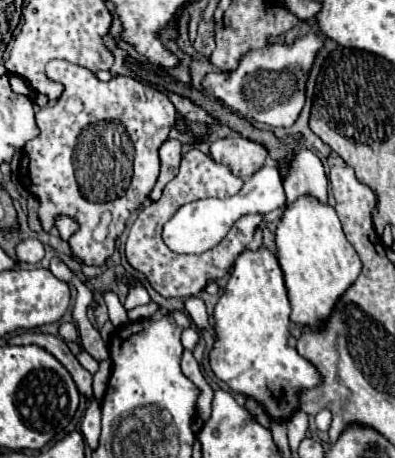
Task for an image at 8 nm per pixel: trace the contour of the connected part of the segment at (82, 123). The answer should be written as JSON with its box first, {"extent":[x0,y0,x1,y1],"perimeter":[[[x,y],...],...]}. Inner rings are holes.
{"extent":[20,59,176,265],"perimeter":[[[60,59],[46,65],[46,75],[62,83],[64,93],[54,107],[36,113],[40,135],[24,145],[20,175],[28,179],[24,187],[40,201],[42,231],[50,231],[58,215],[74,219],[78,223],[78,231],[70,237],[74,257],[86,265],[102,265],[114,253],[114,241],[124,231],[128,217],[156,183],[158,149],[172,131],[176,109],[166,93],[132,77],[114,77],[102,83],[92,71]],[[126,143],[132,147],[126,149]],[[104,211],[112,213],[112,221],[106,239],[96,241],[92,233]]]}

